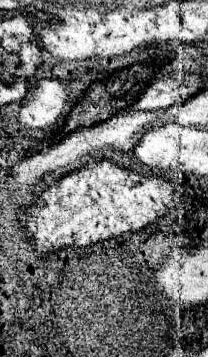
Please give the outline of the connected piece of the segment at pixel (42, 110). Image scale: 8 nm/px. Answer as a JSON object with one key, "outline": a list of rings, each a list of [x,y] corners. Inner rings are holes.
{"outline":[[[59,79],[37,81],[33,97],[21,105],[17,121],[23,129],[53,127],[59,121],[61,109],[69,99],[69,87]]]}

